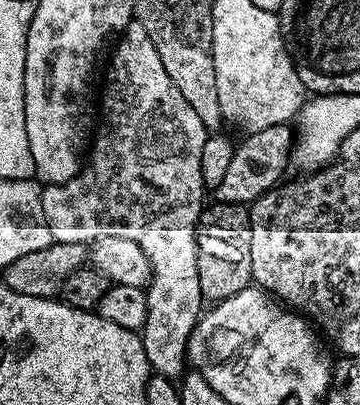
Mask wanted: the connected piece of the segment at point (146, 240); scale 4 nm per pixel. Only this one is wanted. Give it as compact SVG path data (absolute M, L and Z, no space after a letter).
M137 18L131 19L125 32L121 33L120 39L113 45L113 52L110 69L106 72L106 89L102 92L102 121L99 124L97 121L88 159L82 171L68 182L46 184L42 188L44 222L50 231L51 241L59 244L93 242L102 236L115 236L132 238L132 242L148 254L154 274L145 289L148 318L140 330L144 354L157 375L177 381L183 375L188 360L188 338L204 311L194 233L198 231L198 216L204 207L200 154L204 154L208 130L204 122L200 122L196 110L188 106L184 94L176 90L176 82L168 78L164 62L160 62L160 54L156 54L156 46L152 38L148 38L148 30L144 30Z

